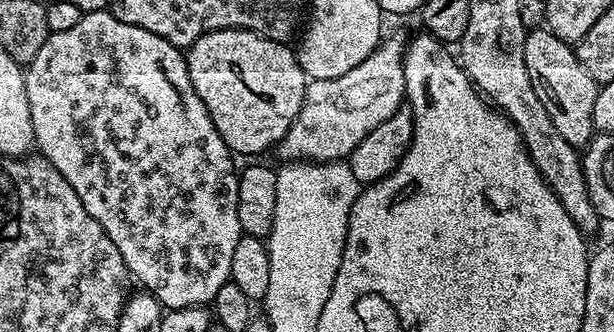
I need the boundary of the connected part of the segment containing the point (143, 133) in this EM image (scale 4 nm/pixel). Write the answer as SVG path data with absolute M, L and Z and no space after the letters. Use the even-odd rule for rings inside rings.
M84 20L80 24L76 24L76 28L67 28L64 32L56 32L49 34L44 40L44 48L40 48L40 52L36 52L36 56L25 67L26 75L26 91L28 92L28 112L32 112L32 128L34 129L34 141L41 157L51 162L56 168L56 172L60 172L60 176L64 176L64 180L68 180L68 184L72 184L72 192L76 192L76 196L80 196L80 204L84 204L84 208L88 208L88 216L92 216L92 220L96 220L96 224L100 224L100 228L104 228L104 232L108 232L108 236L112 240L112 244L116 244L116 248L120 248L120 256L124 256L124 264L129 268L131 275L136 279L143 291L151 294L157 302L166 310L179 310L180 308L188 308L189 306L205 306L209 307L213 303L216 292L220 292L220 288L224 288L224 284L230 281L230 273L232 272L232 256L236 249L236 240L240 240L243 236L242 225L240 224L240 216L238 215L238 175L239 171L234 170L235 155L224 144L224 140L220 136L220 132L216 132L216 124L212 124L212 116L208 116L208 108L200 100L200 96L196 96L196 92L192 88L192 80L188 76L188 68L183 51L172 45L168 40L164 40L160 36L156 36L152 32L144 32L144 28L136 28L129 26L123 22L115 22L107 20L107 22L90 22Z

